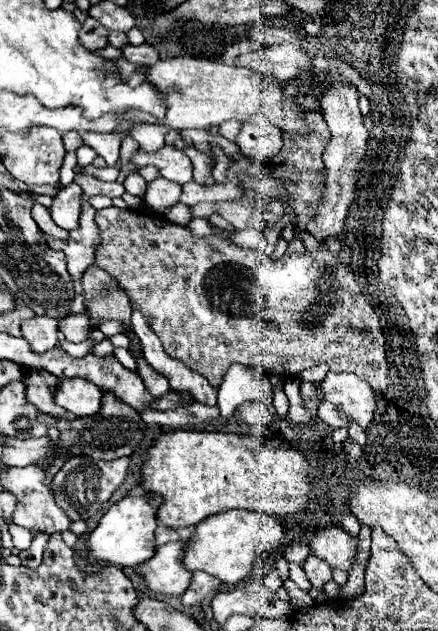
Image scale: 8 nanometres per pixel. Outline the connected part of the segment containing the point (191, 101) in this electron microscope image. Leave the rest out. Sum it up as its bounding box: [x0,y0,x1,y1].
[123,56,305,132]

